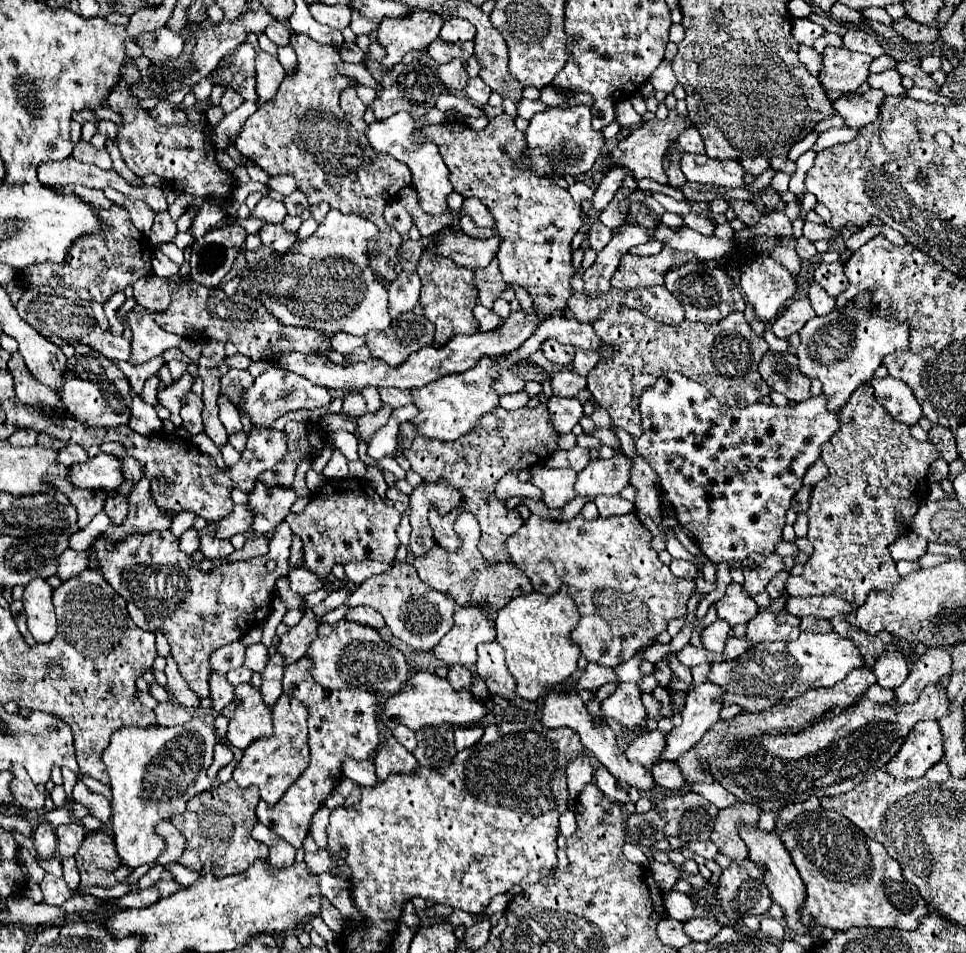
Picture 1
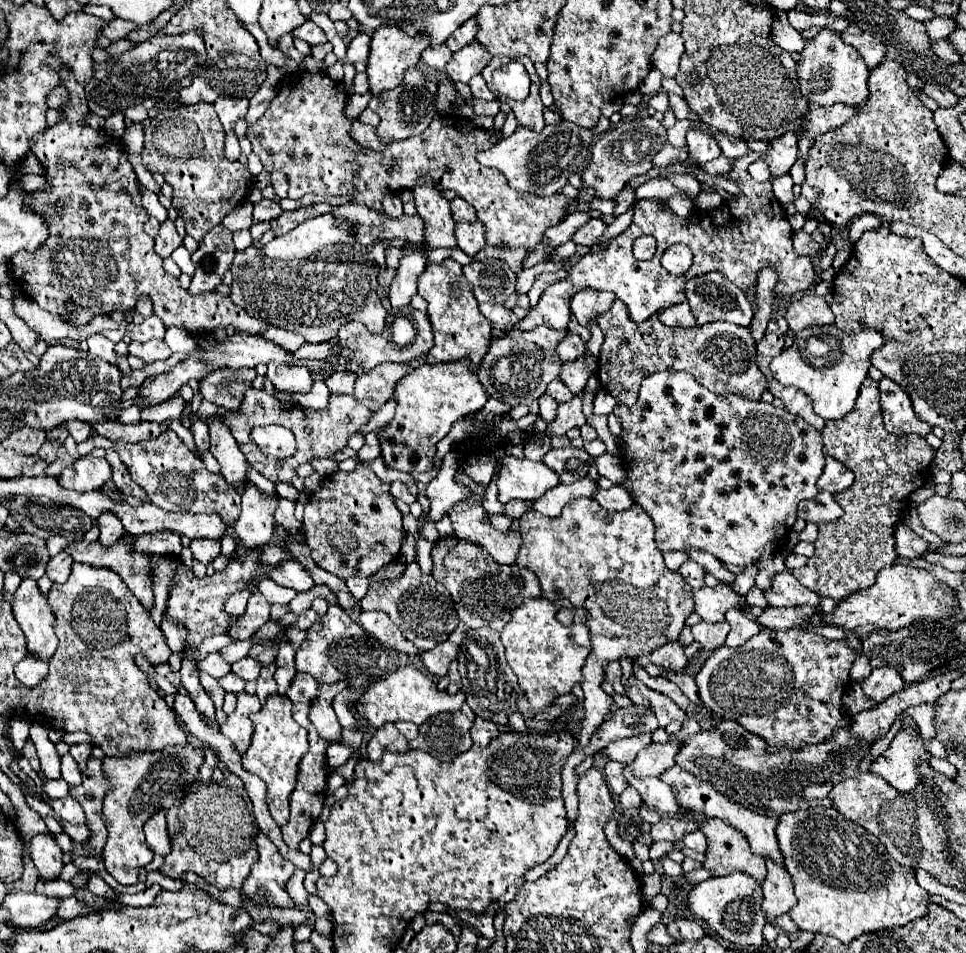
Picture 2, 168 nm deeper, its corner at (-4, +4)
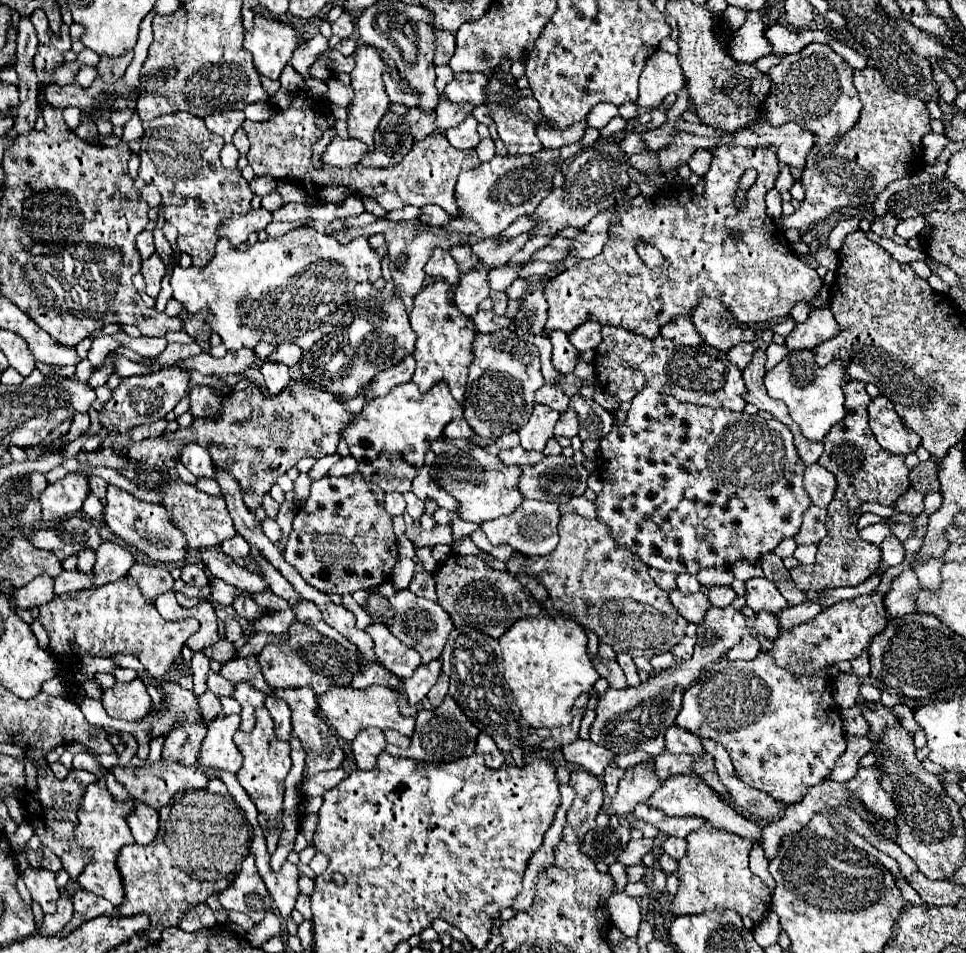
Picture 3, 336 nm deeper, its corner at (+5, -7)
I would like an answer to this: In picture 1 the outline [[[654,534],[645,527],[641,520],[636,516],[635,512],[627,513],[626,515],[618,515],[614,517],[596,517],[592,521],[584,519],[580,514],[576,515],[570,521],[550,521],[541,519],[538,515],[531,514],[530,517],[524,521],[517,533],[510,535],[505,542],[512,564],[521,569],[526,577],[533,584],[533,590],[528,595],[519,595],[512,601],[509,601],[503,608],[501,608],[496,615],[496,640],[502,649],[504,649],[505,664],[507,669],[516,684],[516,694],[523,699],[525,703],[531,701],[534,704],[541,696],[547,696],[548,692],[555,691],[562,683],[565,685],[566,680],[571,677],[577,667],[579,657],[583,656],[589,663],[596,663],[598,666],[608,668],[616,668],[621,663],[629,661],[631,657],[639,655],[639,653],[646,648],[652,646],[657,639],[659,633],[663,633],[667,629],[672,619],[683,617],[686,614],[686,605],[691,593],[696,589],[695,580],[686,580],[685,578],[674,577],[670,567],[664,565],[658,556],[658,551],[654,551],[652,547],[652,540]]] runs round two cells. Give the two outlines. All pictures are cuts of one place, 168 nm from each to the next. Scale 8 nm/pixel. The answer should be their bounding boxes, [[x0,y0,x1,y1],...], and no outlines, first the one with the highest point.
[[505,512,696,668],[496,586,582,704]]

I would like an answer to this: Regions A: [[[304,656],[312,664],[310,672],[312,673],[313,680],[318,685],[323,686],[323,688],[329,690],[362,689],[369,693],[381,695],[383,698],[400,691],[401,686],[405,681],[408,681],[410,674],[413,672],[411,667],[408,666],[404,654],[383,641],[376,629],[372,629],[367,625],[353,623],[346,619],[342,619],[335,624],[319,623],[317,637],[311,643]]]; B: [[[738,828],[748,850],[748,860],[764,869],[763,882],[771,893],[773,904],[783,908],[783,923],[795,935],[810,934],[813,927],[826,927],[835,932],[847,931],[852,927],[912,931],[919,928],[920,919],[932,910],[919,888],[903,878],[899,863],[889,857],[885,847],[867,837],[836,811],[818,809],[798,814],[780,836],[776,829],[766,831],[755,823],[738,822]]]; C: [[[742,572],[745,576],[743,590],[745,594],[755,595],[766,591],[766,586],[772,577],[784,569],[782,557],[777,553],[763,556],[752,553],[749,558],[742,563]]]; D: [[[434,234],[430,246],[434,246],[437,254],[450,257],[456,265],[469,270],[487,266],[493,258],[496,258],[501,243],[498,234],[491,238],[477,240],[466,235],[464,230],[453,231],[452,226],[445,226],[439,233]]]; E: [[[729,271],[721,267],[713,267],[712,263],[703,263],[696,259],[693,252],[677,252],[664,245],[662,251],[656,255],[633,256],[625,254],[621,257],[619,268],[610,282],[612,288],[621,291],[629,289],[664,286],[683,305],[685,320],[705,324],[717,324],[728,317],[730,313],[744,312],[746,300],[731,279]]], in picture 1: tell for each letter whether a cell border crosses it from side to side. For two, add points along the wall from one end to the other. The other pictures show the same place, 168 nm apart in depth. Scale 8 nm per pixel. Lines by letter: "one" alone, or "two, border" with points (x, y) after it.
A: one
B: two, border (780, 836), (780, 841), (805, 889), (798, 920), (812, 927)
C: one
D: one
E: two, border (702, 263), (687, 262), (670, 269), (663, 277), (664, 285)

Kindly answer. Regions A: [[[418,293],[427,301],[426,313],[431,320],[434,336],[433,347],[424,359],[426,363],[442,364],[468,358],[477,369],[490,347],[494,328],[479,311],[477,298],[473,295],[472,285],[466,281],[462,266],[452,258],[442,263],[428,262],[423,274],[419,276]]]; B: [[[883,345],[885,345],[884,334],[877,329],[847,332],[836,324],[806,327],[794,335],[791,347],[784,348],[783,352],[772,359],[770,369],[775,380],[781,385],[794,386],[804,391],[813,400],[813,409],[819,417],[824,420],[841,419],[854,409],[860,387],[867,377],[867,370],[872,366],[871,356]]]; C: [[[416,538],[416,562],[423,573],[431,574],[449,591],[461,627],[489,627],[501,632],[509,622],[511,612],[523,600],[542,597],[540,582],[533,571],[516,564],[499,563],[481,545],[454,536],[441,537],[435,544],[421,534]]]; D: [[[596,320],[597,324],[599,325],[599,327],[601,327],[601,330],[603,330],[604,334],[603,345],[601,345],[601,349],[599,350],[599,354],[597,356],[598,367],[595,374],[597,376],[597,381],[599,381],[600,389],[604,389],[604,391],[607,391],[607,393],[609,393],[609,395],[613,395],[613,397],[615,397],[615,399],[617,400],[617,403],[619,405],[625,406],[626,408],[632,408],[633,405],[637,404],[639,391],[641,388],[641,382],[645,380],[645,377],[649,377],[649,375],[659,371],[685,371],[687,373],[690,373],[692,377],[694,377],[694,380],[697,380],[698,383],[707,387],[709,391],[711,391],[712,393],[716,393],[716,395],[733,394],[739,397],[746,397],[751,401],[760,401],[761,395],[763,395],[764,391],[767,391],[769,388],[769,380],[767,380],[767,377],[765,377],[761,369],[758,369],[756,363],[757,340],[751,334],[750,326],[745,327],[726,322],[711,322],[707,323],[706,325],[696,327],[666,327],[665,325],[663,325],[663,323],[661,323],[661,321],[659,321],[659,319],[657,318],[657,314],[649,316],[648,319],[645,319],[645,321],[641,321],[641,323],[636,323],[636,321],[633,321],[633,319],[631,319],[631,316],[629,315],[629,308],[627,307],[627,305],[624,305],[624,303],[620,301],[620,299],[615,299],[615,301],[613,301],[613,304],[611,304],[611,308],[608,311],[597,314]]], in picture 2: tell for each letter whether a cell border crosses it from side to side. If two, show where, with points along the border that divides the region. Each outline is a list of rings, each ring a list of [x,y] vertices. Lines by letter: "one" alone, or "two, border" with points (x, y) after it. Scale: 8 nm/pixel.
A: one
B: one
C: two, border (434, 544), (430, 550), (432, 563), (430, 573)
D: one

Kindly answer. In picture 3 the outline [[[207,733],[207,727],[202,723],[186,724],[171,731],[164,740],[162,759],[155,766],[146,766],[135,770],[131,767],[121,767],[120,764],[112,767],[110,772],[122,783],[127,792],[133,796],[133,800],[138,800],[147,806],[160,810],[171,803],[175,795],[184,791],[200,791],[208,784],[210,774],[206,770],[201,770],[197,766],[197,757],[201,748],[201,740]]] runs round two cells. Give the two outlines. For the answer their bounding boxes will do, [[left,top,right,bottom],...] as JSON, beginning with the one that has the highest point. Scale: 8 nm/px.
[[162,723,207,767],[110,759,210,810]]

